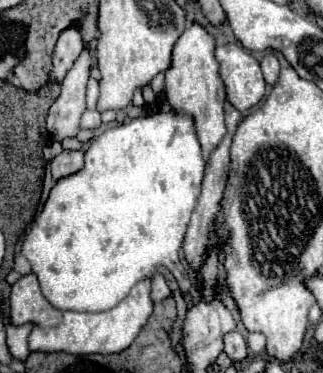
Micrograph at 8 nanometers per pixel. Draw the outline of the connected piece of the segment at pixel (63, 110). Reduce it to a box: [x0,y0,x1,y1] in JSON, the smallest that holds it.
[47,48,91,142]

